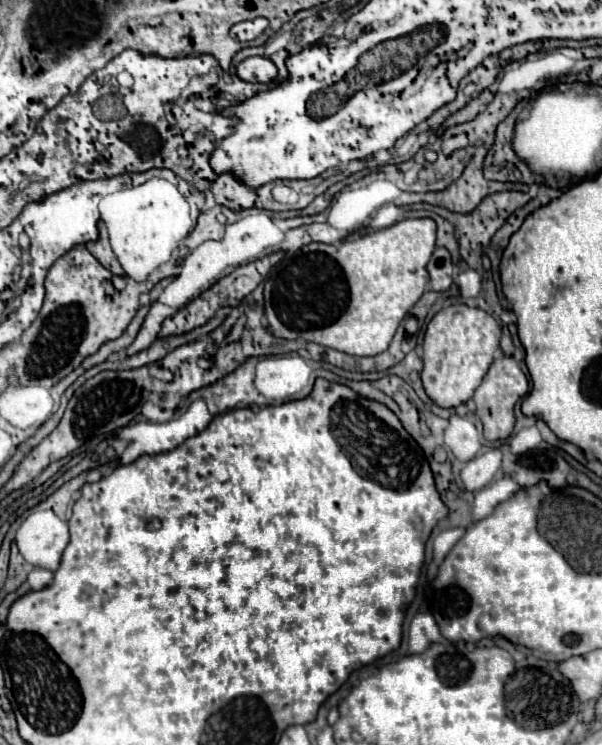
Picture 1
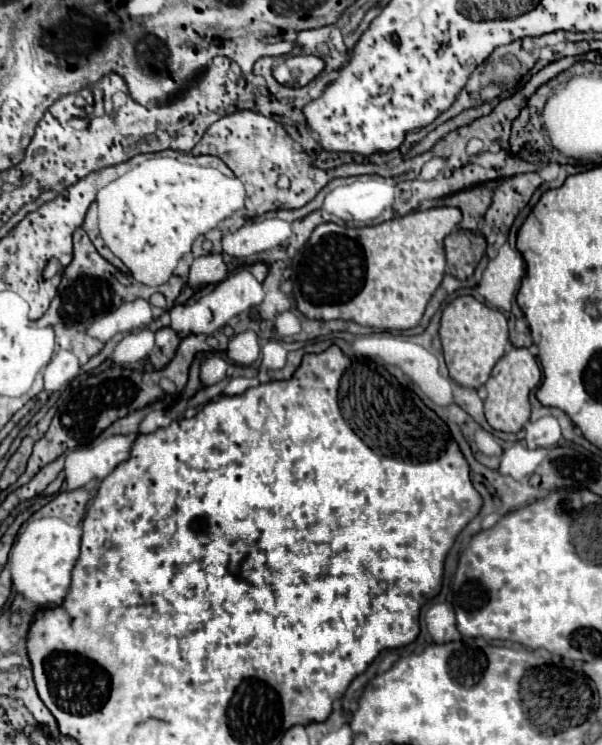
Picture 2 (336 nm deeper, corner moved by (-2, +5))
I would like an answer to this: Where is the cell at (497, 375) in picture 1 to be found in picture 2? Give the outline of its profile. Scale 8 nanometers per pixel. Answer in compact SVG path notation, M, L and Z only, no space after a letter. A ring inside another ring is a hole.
M511 348L493 368L485 388L485 418L491 428L501 432L519 432L531 414L529 406L529 392L533 386L541 382L541 370L537 366L537 360L529 354L527 348Z

